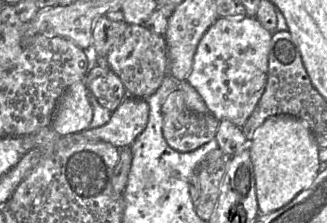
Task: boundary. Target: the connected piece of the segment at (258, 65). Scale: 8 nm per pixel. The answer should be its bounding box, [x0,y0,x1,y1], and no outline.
[186,17,273,128]

